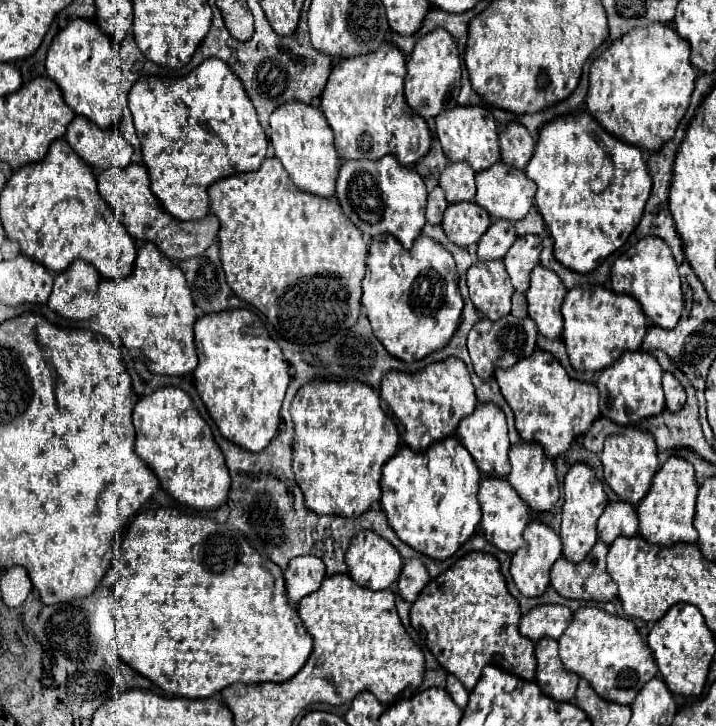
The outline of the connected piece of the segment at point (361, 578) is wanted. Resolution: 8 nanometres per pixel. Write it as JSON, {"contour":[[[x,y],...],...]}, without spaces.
{"contour":[[[360,531],[354,535],[344,561],[348,565],[348,575],[372,591],[388,589],[402,571],[402,557],[396,547],[374,531]]]}

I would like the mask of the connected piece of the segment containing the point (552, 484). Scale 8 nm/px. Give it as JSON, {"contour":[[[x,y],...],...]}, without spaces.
{"contour":[[[518,443],[510,449],[512,471],[510,485],[532,511],[550,511],[558,497],[558,481],[554,463],[544,455],[538,443]]]}

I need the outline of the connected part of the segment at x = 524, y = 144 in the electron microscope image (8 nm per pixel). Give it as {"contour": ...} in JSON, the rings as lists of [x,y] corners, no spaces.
{"contour":[[[516,121],[508,123],[506,129],[500,133],[500,149],[502,161],[510,167],[524,169],[534,155],[534,139],[530,137],[528,129]]]}

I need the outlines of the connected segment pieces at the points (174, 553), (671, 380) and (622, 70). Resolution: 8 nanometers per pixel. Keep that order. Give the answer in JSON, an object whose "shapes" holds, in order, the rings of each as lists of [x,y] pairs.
{"shapes":[[[[164,507],[140,513],[130,521],[126,533],[118,539],[116,549],[114,549],[114,563],[112,561],[112,564],[114,564],[111,565],[112,568],[118,573],[116,583],[111,589],[98,587],[94,593],[110,593],[108,595],[108,611],[110,611],[110,615],[114,613],[114,617],[112,615],[114,627],[110,623],[92,623],[92,629],[96,629],[94,637],[102,639],[102,635],[112,633],[110,643],[104,643],[104,645],[110,647],[114,653],[118,653],[134,671],[148,677],[154,685],[158,685],[168,695],[202,699],[202,697],[214,697],[222,689],[226,689],[228,685],[234,685],[234,683],[246,683],[246,685],[250,685],[250,683],[276,683],[276,681],[284,683],[284,681],[292,679],[304,667],[304,663],[312,651],[312,637],[304,629],[296,609],[288,603],[282,569],[276,563],[272,563],[268,557],[262,557],[254,547],[250,547],[250,543],[244,537],[234,537],[228,527],[224,527],[224,525],[220,525],[208,517],[183,514],[176,509],[164,509]]],[[[664,373],[662,383],[664,383],[664,395],[666,395],[666,409],[668,411],[680,411],[680,407],[684,407],[684,403],[686,403],[684,387],[670,373]]],[[[652,23],[622,35],[592,63],[586,107],[618,139],[640,149],[660,151],[682,121],[694,83],[696,69],[690,63],[688,43],[672,27]]]]}

